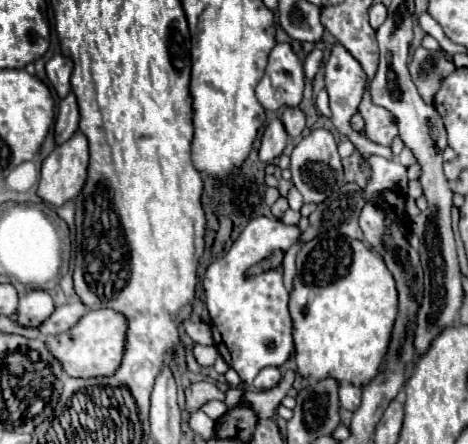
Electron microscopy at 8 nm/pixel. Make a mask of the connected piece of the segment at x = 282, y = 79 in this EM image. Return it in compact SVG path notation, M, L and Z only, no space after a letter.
M276 43L270 51L268 67L256 87L260 105L268 111L298 105L304 91L304 63L290 43Z

